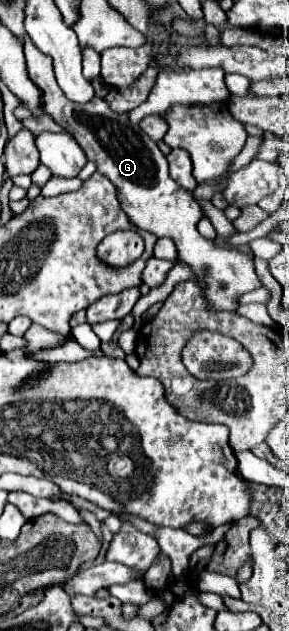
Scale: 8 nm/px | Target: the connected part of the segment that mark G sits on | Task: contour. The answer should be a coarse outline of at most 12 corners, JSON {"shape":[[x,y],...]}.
{"shape":[[24,38],[42,112],[116,186],[134,226],[172,238],[212,308],[260,286],[254,256],[206,240],[166,156],[98,96],[70,102]]}

